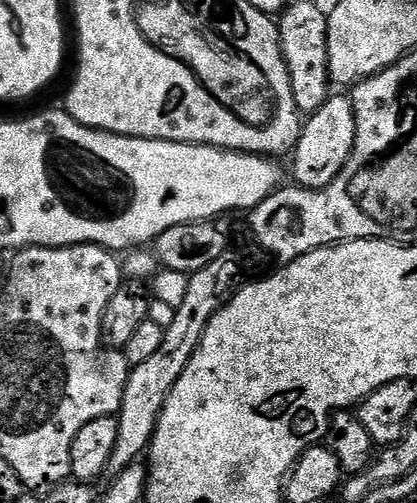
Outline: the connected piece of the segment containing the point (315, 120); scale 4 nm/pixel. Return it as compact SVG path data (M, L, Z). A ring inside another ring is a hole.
M333 94L303 124L302 134L292 152L293 182L304 188L322 190L340 174L355 145L355 109L349 96Z

